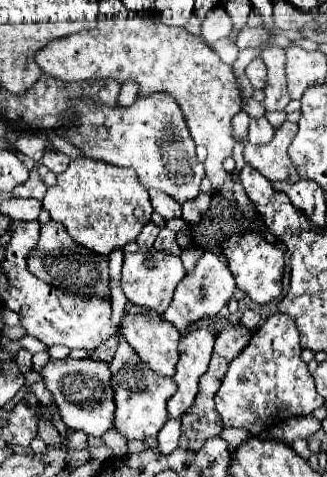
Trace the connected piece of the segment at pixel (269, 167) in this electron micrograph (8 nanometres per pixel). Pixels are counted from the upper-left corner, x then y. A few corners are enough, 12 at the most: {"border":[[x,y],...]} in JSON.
{"border":[[284,122],[272,142],[246,142],[246,164],[270,182],[296,184],[288,156],[298,124]]}

